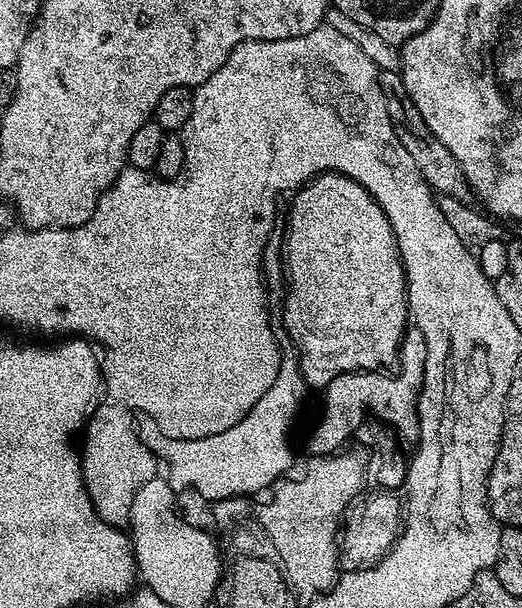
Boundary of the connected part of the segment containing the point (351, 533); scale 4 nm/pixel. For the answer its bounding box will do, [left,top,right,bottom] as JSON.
[336,486,411,574]

